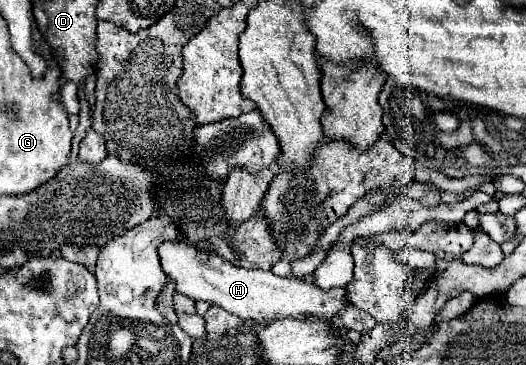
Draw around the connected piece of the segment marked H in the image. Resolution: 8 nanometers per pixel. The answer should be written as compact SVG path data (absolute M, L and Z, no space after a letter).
M166 242L160 246L160 260L166 276L176 284L176 292L224 308L242 320L252 320L254 326L270 324L276 318L302 318L318 316L324 320L336 318L346 306L350 306L346 288L322 290L314 282L302 282L296 278L280 278L274 272L246 270L232 266L218 254L204 254L186 242Z

